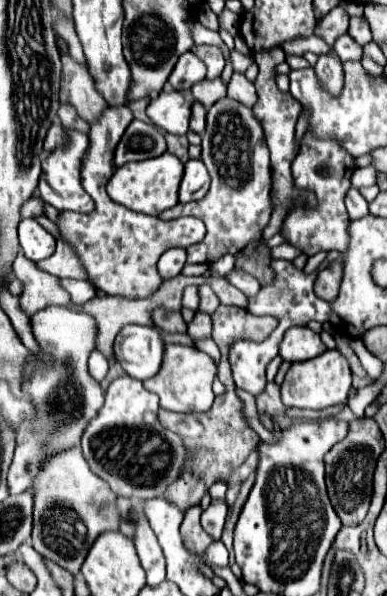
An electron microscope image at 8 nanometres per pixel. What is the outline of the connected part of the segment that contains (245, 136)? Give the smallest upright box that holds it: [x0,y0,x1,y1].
[160,98,270,264]

